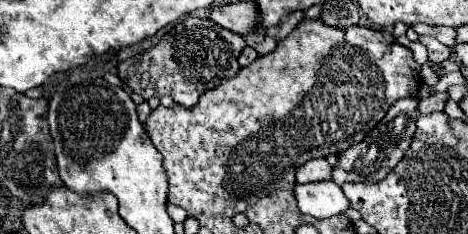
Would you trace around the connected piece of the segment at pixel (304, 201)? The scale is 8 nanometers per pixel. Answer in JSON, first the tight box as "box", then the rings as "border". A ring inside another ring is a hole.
{"box":[294,180,350,218],"border":[[[332,180],[294,184],[294,196],[300,212],[314,218],[330,218],[350,208],[348,198],[342,194],[342,188]]]}

